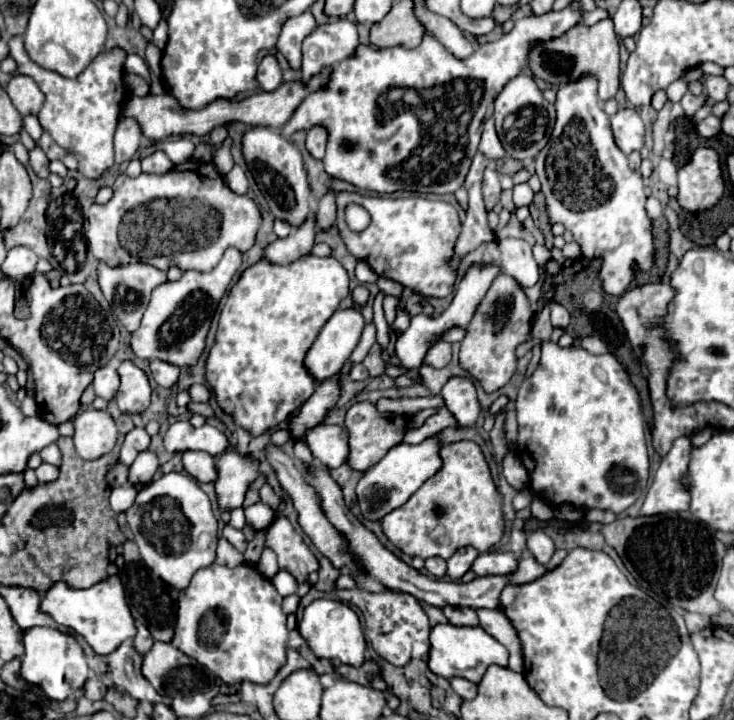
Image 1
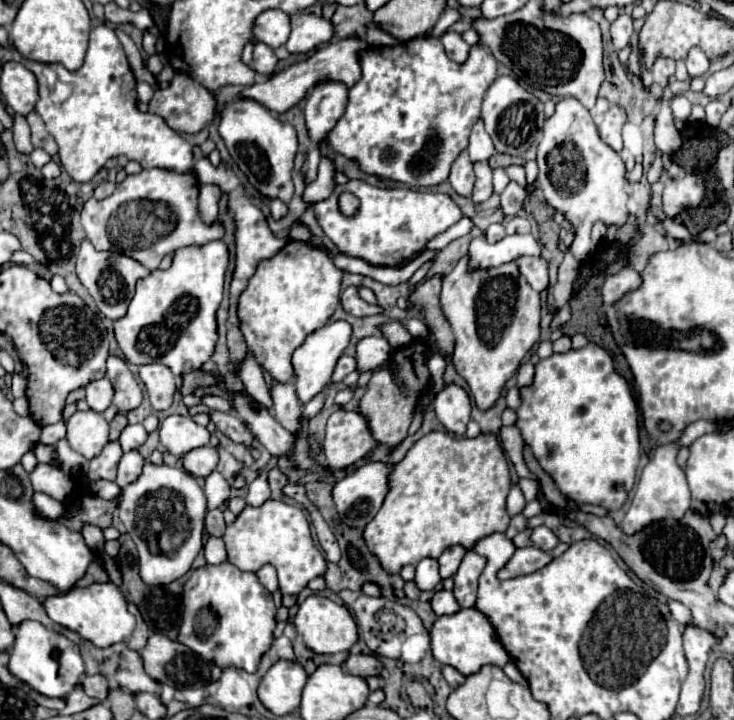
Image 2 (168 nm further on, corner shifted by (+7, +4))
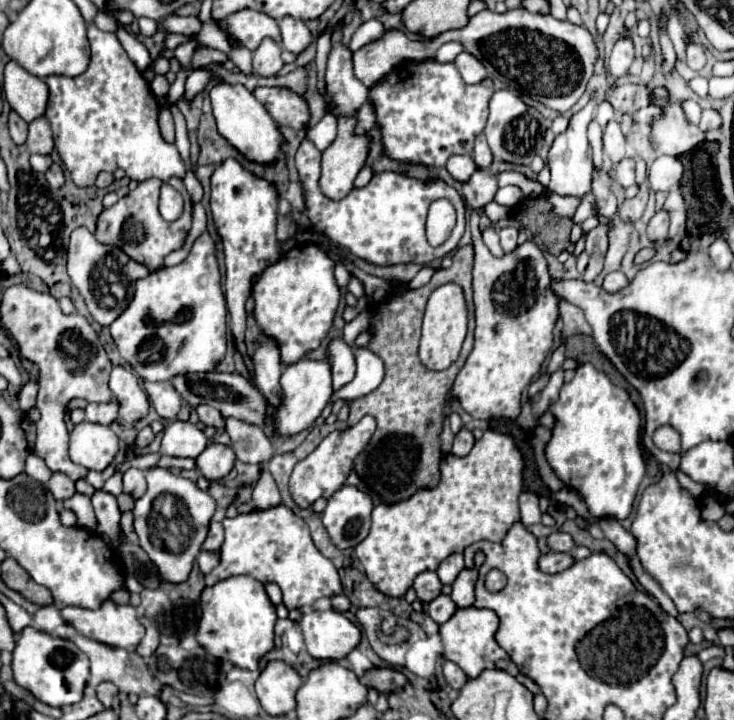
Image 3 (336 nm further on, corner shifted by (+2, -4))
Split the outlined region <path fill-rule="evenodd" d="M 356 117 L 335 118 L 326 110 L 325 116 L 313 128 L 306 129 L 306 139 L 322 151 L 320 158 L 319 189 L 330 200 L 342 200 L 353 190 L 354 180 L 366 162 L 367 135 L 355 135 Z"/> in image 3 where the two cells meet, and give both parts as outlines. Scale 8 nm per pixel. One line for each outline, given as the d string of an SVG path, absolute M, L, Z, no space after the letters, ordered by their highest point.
M326 110L325 116L313 128L306 129L306 139L319 151L325 150L338 133L338 118Z
M340 117L338 119L338 133L320 158L319 189L330 200L342 200L353 190L354 180L366 162L368 153L367 135L355 135L356 117Z

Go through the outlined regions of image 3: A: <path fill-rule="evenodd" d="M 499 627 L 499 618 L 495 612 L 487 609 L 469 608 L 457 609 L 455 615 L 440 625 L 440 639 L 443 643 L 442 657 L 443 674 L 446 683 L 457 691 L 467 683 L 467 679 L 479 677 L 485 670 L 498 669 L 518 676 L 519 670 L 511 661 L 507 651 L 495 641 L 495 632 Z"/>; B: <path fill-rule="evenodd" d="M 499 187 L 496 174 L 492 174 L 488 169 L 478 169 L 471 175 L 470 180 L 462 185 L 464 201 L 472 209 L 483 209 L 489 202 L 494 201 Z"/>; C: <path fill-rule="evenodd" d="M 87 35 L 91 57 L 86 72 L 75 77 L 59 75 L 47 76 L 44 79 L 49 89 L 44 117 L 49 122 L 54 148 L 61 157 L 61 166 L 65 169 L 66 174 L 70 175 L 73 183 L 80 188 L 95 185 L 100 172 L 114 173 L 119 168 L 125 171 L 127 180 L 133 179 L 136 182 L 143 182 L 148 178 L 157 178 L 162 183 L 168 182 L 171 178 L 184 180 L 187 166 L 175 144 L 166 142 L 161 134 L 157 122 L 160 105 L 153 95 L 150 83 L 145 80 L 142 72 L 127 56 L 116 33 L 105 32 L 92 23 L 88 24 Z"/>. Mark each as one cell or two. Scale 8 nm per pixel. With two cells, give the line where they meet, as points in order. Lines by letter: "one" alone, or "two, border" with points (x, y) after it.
A: two, border (444, 660), (449, 659), (452, 661), (468, 678)
B: one
C: one

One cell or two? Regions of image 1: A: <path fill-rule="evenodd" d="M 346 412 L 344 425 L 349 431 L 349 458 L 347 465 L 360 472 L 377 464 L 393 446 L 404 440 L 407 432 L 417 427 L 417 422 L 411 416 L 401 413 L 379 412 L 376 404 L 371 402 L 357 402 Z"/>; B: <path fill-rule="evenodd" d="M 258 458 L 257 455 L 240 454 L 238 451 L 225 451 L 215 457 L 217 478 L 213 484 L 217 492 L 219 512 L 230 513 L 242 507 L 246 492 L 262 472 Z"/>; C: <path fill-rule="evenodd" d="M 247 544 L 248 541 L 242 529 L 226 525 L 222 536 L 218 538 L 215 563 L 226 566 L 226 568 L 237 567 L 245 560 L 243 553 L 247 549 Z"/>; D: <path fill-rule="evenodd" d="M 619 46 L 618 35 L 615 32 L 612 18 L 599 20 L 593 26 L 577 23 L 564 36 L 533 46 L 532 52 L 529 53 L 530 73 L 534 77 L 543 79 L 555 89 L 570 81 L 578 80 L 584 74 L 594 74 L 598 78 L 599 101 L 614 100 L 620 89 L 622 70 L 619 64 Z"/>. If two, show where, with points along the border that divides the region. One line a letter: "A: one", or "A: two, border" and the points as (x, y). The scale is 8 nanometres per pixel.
A: one
B: one
C: two, border (222, 534), (232, 545), (242, 553)
D: one

